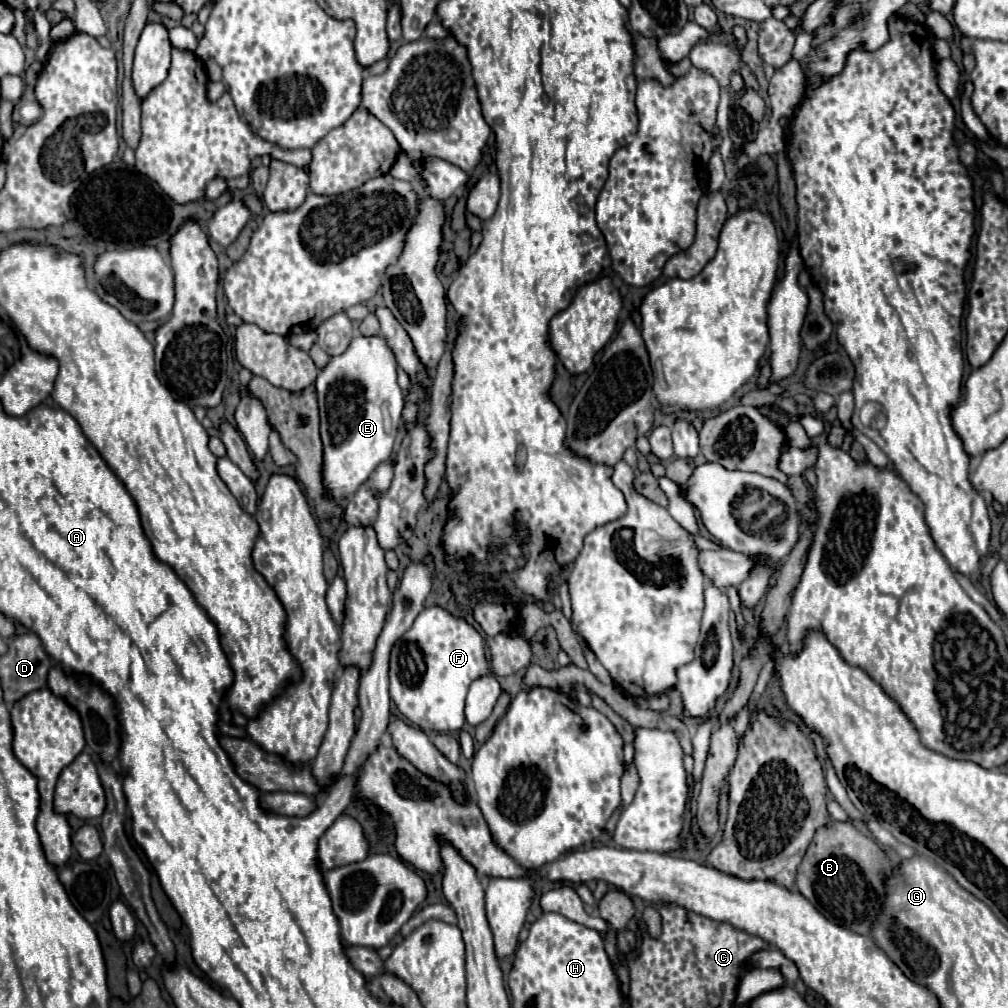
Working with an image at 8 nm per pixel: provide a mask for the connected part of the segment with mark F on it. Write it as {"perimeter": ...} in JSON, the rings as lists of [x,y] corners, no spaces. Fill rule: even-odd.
{"perimeter":[[[441,606],[425,608],[417,618],[415,624],[395,642],[391,650],[391,670],[389,670],[389,692],[397,706],[397,710],[409,718],[413,724],[417,724],[425,732],[459,732],[465,726],[465,696],[471,682],[475,682],[481,676],[489,674],[489,662],[487,662],[487,650],[485,640],[479,634],[475,626],[465,622],[463,618],[457,618],[443,610]]]}

